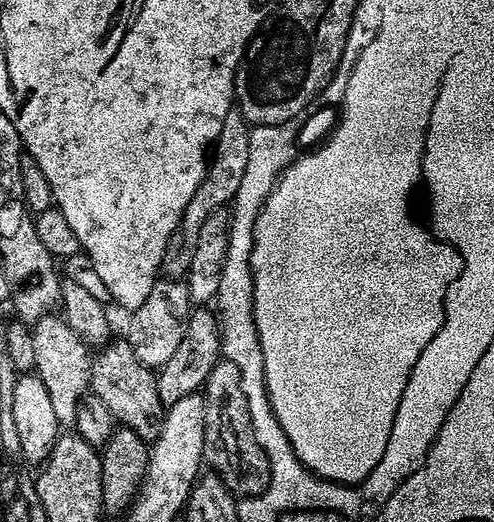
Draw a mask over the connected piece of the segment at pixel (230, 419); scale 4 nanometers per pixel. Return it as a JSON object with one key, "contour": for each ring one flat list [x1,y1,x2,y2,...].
{"contour":[[225,358,219,359,216,367,208,374,204,385,204,399,208,411,202,454,205,463,214,467,211,468,213,475,220,477,235,497,245,498,259,496,270,485,270,463,256,438,256,430,252,430,248,406,236,398,237,374,236,366]]}

